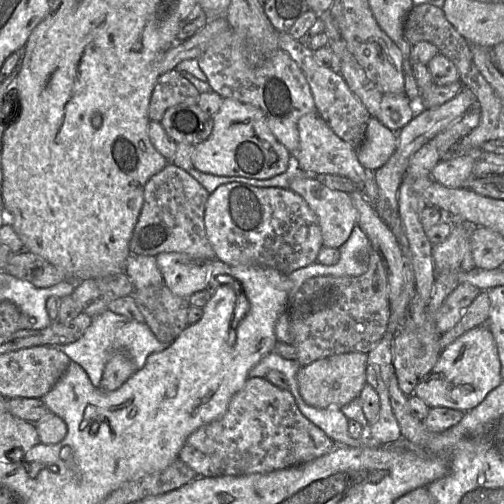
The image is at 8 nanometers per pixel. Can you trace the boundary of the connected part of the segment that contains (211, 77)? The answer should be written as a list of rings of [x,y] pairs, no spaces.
[[[233,29],[219,33],[209,42],[198,58],[207,83],[223,99],[229,98],[259,108],[275,137],[294,154],[299,147],[298,121],[305,114],[316,112],[315,102],[308,81],[289,54],[279,49],[266,61],[253,66],[247,60],[246,43]]]

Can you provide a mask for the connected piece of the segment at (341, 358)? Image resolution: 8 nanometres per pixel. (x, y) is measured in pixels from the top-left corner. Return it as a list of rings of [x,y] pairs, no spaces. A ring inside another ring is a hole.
[[[350,352],[322,358],[301,367],[297,374],[299,392],[304,401],[317,408],[342,407],[358,399],[366,383],[367,354]]]

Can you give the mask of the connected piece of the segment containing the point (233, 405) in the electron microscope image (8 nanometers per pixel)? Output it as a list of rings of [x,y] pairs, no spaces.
[[[249,377],[244,387],[232,397],[226,413],[221,418],[201,426],[187,437],[178,458],[194,470],[198,477],[243,476],[254,473],[269,473],[300,465],[329,453],[336,446],[335,442],[323,430],[303,415],[289,389],[275,386],[266,377]]]

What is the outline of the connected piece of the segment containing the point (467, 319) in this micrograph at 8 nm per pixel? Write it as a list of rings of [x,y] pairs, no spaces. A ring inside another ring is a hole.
[[[482,290],[465,310],[459,322],[449,331],[441,335],[441,350],[454,342],[467,331],[485,325],[490,310],[490,297],[488,292]]]

